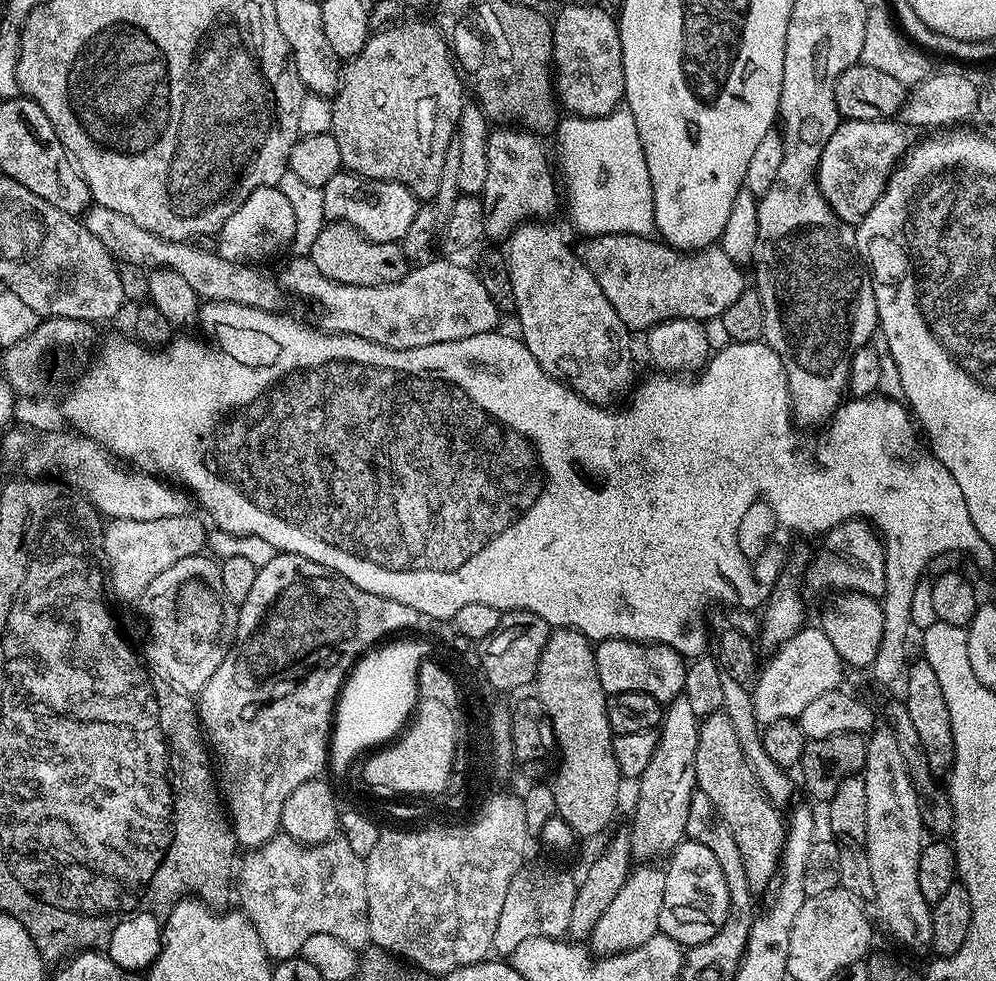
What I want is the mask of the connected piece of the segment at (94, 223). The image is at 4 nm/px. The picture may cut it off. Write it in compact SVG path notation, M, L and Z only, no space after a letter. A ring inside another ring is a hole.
M99 206L88 208L82 216L82 223L86 230L90 230L90 234L94 234L94 238L98 238L98 242L102 242L102 246L106 246L106 250L117 261L139 264L145 270L155 267L174 270L178 274L182 274L182 278L186 278L186 282L190 282L190 286L201 301L238 302L242 306L250 306L267 312L275 312L281 307L279 304L282 289L277 277L259 272L261 270L259 267L226 261L219 256L216 250L207 252L200 249L196 242L163 240L150 234L150 230L142 230L142 226L138 226L138 222L130 222L130 218Z

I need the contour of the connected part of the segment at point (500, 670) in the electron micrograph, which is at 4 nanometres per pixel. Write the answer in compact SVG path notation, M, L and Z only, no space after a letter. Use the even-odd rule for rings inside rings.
M509 608L501 611L498 627L494 634L479 641L480 664L485 678L491 687L500 694L512 694L515 688L524 688L533 683L538 670L538 662L542 658L542 650L548 641L550 626L538 614L521 608Z

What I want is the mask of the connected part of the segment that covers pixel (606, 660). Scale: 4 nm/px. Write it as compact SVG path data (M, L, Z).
M602 640L595 649L598 682L602 682L602 690L608 696L627 692L650 694L661 706L667 706L682 695L688 664L670 646L642 644L638 640Z

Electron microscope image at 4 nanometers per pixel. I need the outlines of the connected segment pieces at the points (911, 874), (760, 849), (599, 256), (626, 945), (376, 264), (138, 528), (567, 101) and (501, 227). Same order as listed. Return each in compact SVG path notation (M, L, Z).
M882 724L874 728L867 739L866 762L863 778L866 782L866 834L864 849L870 861L870 874L874 883L874 909L877 923L896 940L910 948L926 948L931 945L933 936L933 918L931 905L922 896L918 885L918 860L926 838L926 829L920 814L920 799L914 792L908 776L906 764L897 747L896 738L889 725Z
M716 711L700 720L694 770L697 789L704 792L710 802L714 802L720 817L724 819L726 826L730 826L730 834L734 834L734 843L746 866L750 890L753 894L764 891L767 893L778 876L786 820L781 809L772 803L766 790L762 790L758 778L754 778L754 770L750 770L750 762L746 762L746 754L742 754L734 722L730 722L727 712Z
M606 234L605 236L588 236L582 239L580 248L578 244L578 255L580 261L590 270L590 274L594 274L594 278L598 282L598 286L602 286L602 294L606 294L606 298L610 302L610 306L614 306L614 310L618 310L618 318L622 318L622 322L629 330L649 330L655 324L662 323L668 319L692 319L697 321L715 320L726 310L726 306L730 306L735 299L739 298L746 290L744 284L745 269L741 265L736 264L730 255L726 254L722 247L713 246L710 248L697 248L695 251L685 250L682 248L671 248L670 245L661 242L656 238L646 236L635 236L634 234Z
M644 862L633 867L629 872L622 890L618 890L614 902L598 918L598 926L594 926L590 937L596 943L597 953L613 956L616 952L625 952L631 948L642 946L651 936L660 932L660 911L662 910L662 894L666 890L665 869L655 868L652 862Z
M343 222L325 223L322 234L314 241L310 259L323 276L346 286L386 286L410 271L410 261L404 257L399 243L374 242Z
M196 514L179 516L178 518L157 518L154 522L130 522L129 520L108 520L104 524L103 559L106 561L107 571L110 573L110 588L117 592L124 600L139 601L146 586L162 574L162 570L170 570L174 562L182 558L201 555L206 548L206 527Z
M568 4L552 25L554 92L565 113L582 118L602 118L621 107L624 99L622 42L615 15L596 4Z
M496 126L489 131L488 141L486 142L486 182L484 183L484 191L482 193L482 199L484 202L484 234L490 241L500 240L499 242L507 241L508 235L515 230L519 224L531 221L533 218L548 218L552 211L556 208L556 188L558 192L558 180L554 175L554 168L548 165L548 152L540 145L541 137L537 133L527 131L519 126Z

